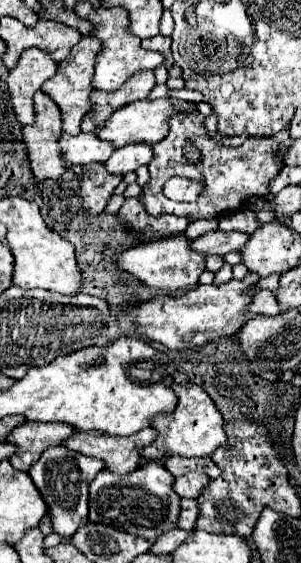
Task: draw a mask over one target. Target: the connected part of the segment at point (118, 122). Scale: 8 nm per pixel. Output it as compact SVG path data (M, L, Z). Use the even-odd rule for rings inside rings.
M157 98L157 100L139 100L139 102L131 102L129 106L123 106L123 110L117 110L107 124L97 130L97 136L101 140L113 140L117 148L131 144L131 142L147 142L147 144L157 144L159 140L163 140L167 136L169 130L169 120L171 114L179 114L179 110L187 110L187 114L197 114L197 104L193 102L185 102L185 100L177 100L177 98Z

